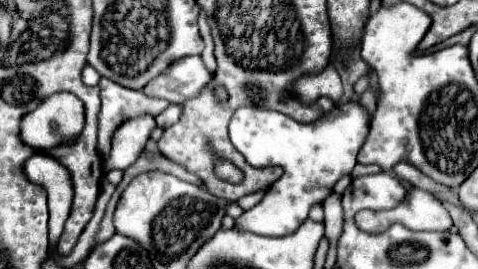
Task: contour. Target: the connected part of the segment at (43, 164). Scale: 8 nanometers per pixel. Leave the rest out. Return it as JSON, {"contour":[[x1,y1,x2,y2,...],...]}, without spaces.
{"contour":[[44,153,32,155,24,165,24,173,32,183,42,185,48,193,50,243,56,243,60,239,64,221,68,219,70,207,72,207,72,197,74,197,72,177,62,163,58,163,56,159]]}

